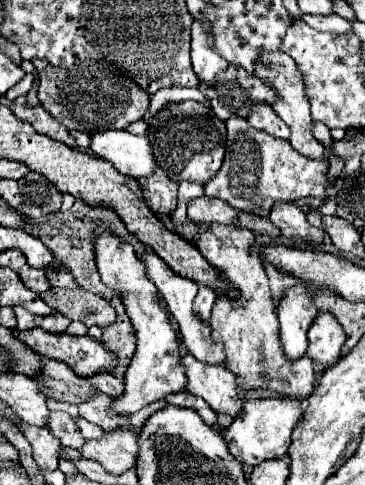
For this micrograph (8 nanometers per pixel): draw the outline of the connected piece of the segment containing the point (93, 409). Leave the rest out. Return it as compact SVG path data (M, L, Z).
M98 392L98 396L94 396L92 400L86 400L86 404L78 404L78 412L82 418L86 418L92 424L98 424L104 430L116 430L116 428L130 430L130 422L126 416L110 416L108 414L110 402L112 402L110 396L104 396Z

